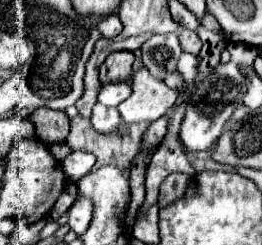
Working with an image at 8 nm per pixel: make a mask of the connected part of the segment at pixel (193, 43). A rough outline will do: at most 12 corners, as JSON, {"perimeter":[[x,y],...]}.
{"perimeter":[[180,30],[184,52],[198,54],[202,42],[196,32]]}

